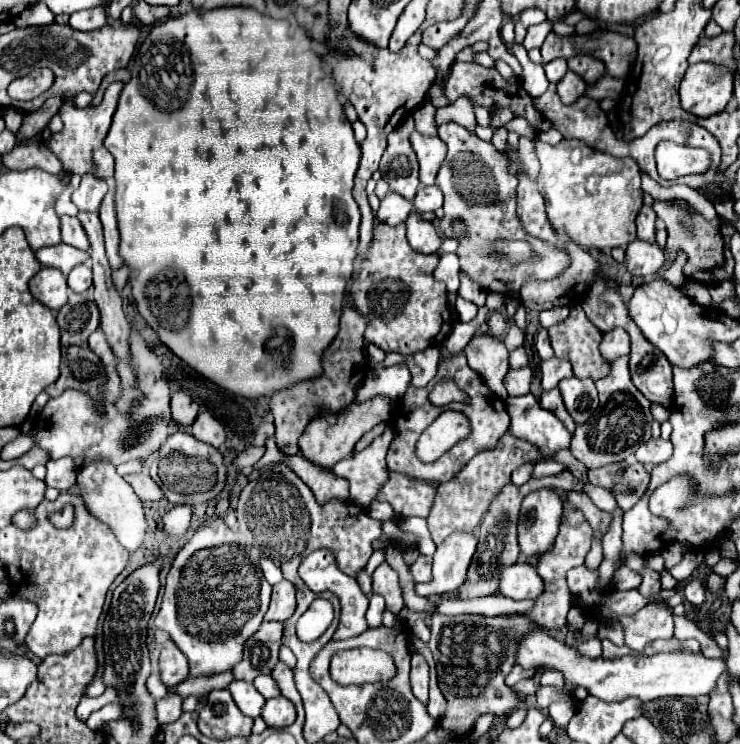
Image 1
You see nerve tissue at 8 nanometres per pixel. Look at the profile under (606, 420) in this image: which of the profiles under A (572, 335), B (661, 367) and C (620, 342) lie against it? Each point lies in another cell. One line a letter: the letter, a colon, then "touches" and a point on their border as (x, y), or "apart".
A: touches (607, 374)
B: touches (634, 383)
C: touches (620, 356)

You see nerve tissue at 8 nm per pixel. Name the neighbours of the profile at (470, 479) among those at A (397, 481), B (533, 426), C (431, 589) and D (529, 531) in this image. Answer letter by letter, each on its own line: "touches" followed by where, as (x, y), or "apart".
A: touches (433, 503)
B: touches (527, 443)
C: touches (456, 532)
D: apart

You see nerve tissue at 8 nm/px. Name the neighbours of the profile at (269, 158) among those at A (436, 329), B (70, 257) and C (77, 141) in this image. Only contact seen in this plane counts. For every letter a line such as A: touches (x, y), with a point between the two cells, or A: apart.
A: touches (351, 277)
B: apart
C: touches (108, 131)

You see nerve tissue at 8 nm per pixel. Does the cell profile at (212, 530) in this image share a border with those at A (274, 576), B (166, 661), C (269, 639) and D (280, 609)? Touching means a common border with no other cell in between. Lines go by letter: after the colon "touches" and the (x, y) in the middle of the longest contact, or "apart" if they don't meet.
A: touches (262, 572)
B: touches (182, 652)
C: touches (244, 645)
D: touches (269, 602)

